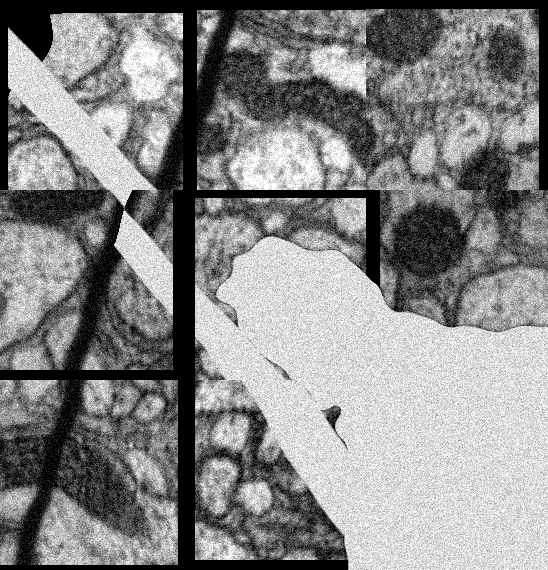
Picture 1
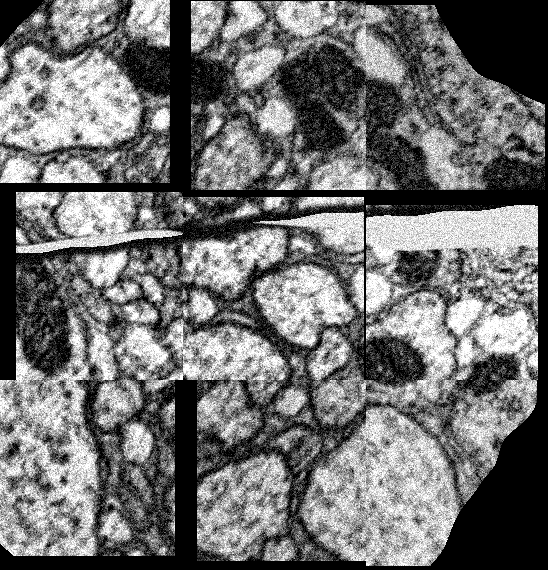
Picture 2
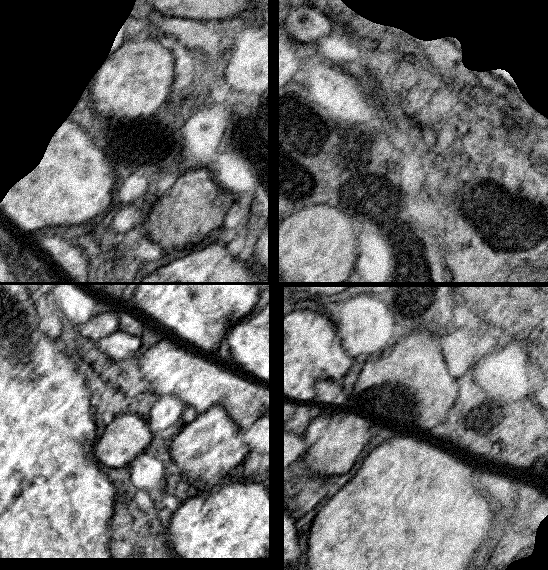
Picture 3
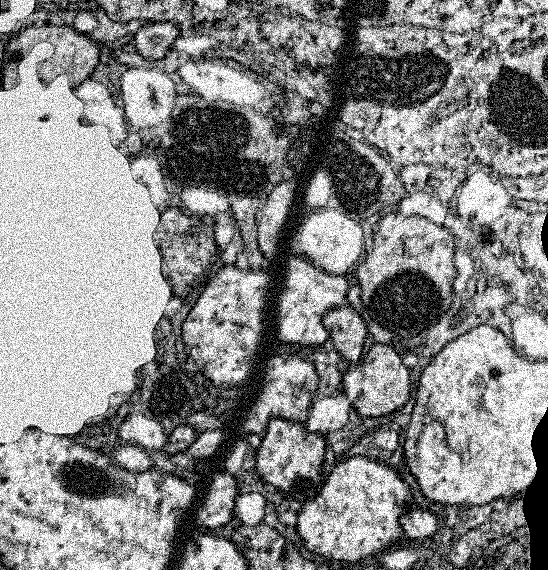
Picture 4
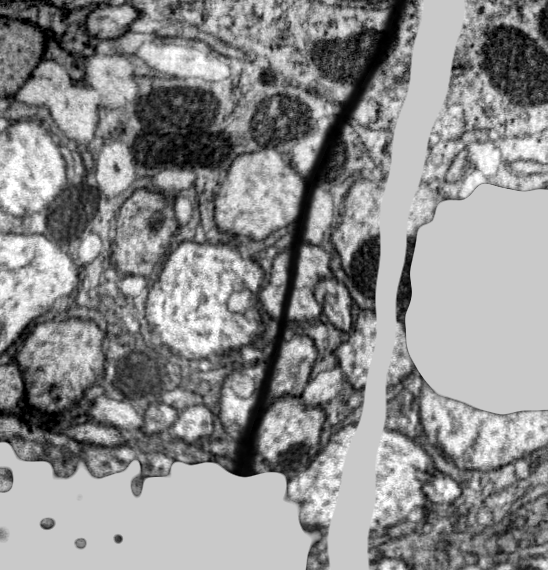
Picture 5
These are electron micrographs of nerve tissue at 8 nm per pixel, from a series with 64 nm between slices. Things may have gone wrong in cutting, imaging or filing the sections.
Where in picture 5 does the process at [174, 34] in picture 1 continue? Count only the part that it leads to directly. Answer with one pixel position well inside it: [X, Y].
[108, 22]

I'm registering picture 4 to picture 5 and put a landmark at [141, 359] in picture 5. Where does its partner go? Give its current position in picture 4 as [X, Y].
[174, 384]

